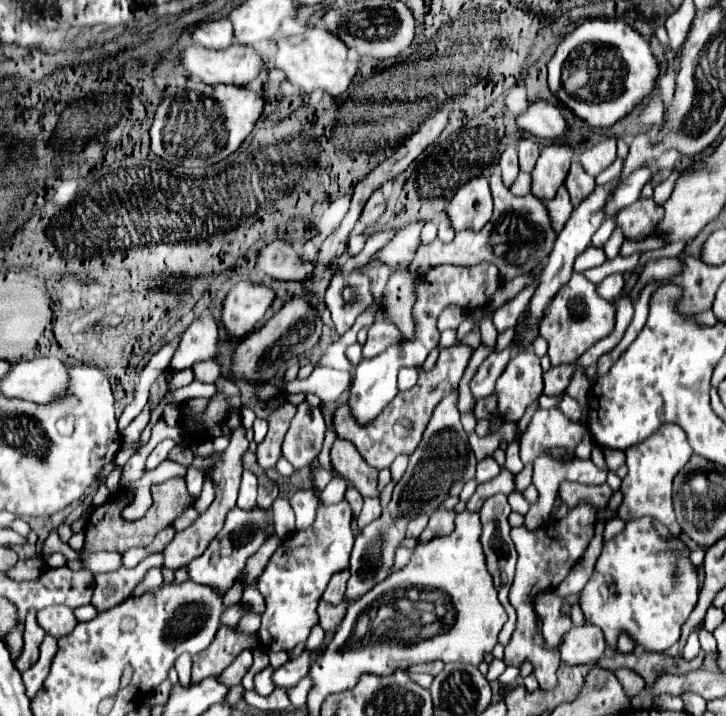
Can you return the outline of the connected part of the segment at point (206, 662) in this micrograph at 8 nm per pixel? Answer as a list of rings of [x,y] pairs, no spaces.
[[[219,627],[211,647],[193,657],[191,683],[201,683],[201,679],[207,677],[219,677],[243,649],[253,649],[253,645],[253,635],[243,635],[235,627]]]

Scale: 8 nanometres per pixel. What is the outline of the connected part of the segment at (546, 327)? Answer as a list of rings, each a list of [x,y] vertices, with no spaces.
[[[573,273],[571,281],[549,303],[541,321],[541,337],[549,345],[549,355],[583,355],[591,345],[605,339],[615,327],[615,305],[597,293],[597,285],[581,273]]]

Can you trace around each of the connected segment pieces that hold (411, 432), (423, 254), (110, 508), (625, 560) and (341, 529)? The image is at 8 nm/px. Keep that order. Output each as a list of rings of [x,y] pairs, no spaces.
[[[451,345],[441,349],[441,355],[437,359],[435,369],[431,371],[419,371],[419,379],[417,383],[403,393],[397,393],[395,399],[381,411],[381,415],[369,423],[367,427],[359,427],[355,423],[355,419],[349,413],[347,405],[339,405],[335,411],[335,431],[341,439],[349,439],[353,441],[353,445],[359,449],[359,453],[363,455],[363,459],[375,467],[375,469],[385,469],[389,467],[397,455],[411,455],[415,451],[415,447],[421,441],[421,435],[431,419],[433,409],[439,405],[439,401],[453,393],[459,385],[459,379],[469,363],[471,357],[471,347],[465,345]]]
[[[499,173],[491,175],[491,193],[493,193],[493,201],[495,201],[493,217],[489,219],[489,223],[481,231],[475,231],[475,233],[461,231],[455,235],[453,243],[449,243],[449,245],[435,239],[433,243],[429,243],[417,251],[413,263],[409,265],[409,271],[413,271],[413,275],[417,279],[421,275],[425,275],[425,271],[429,271],[429,267],[443,265],[443,263],[477,265],[479,261],[491,261],[499,267],[501,277],[507,281],[507,279],[513,279],[521,273],[531,271],[539,263],[545,263],[545,259],[551,253],[555,239],[557,239],[557,233],[551,227],[551,219],[549,219],[545,205],[531,195],[515,197],[503,185]]]
[[[169,479],[161,485],[153,485],[151,493],[153,493],[153,505],[147,511],[147,515],[141,517],[139,521],[125,521],[121,517],[121,509],[125,507],[125,501],[109,499],[107,503],[95,507],[85,521],[85,549],[87,551],[119,551],[119,553],[125,553],[131,547],[151,543],[153,537],[161,529],[171,525],[195,501],[191,495],[185,493],[185,481],[179,481],[179,479]]]
[[[649,517],[629,521],[619,535],[615,535],[611,541],[603,545],[601,557],[595,565],[593,581],[589,581],[587,589],[581,593],[581,609],[589,623],[603,629],[609,649],[617,647],[621,631],[627,631],[635,639],[635,643],[641,645],[643,649],[657,653],[667,651],[673,643],[677,643],[677,639],[681,639],[681,627],[695,609],[699,597],[697,573],[687,555],[689,549],[679,539],[673,541],[661,539],[659,533],[653,529],[653,519]]]
[[[319,501],[317,519],[305,531],[295,531],[271,555],[257,577],[257,589],[265,597],[267,611],[261,617],[257,639],[265,651],[291,651],[297,643],[307,641],[311,629],[319,623],[317,605],[329,579],[349,567],[353,547],[351,507],[347,501],[327,505]]]

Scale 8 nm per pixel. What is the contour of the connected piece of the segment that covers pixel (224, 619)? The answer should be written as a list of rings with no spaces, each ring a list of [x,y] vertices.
[[[237,604],[223,612],[220,622],[224,625],[237,626],[237,623],[245,614],[245,609],[241,609],[239,604]]]

